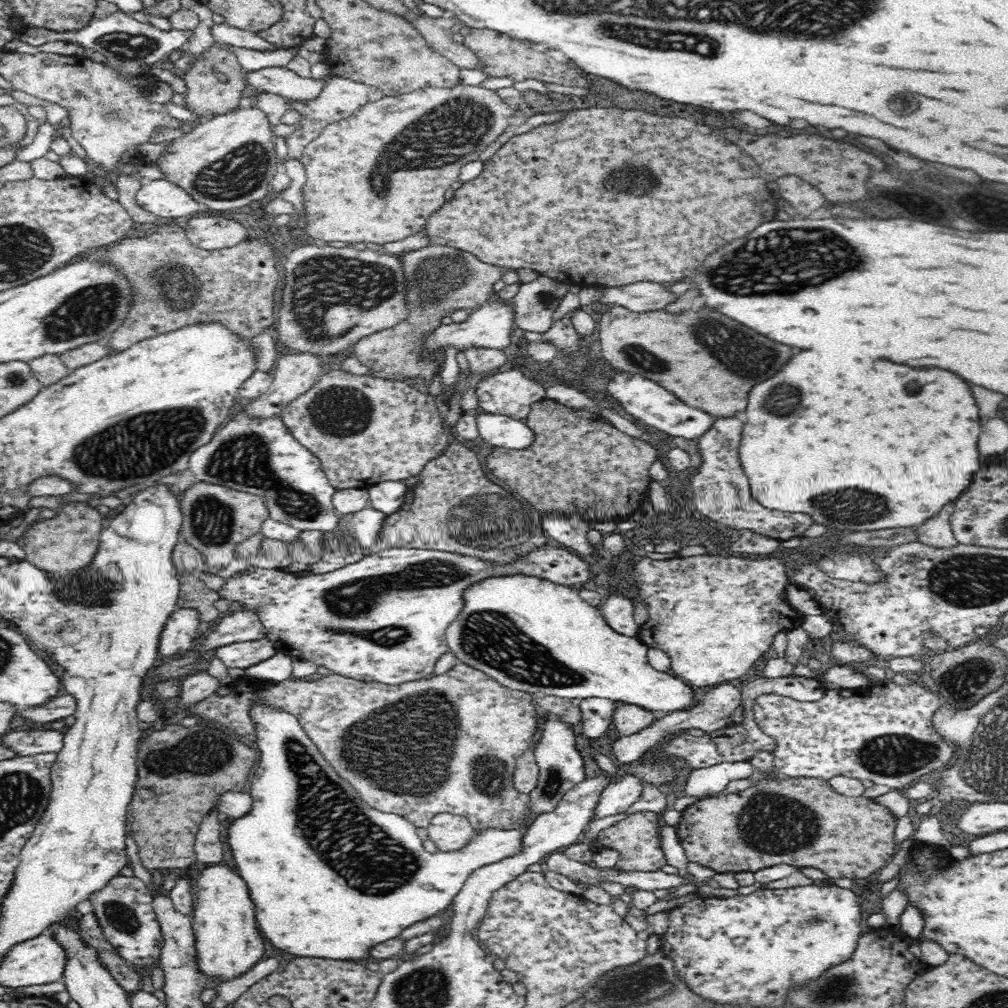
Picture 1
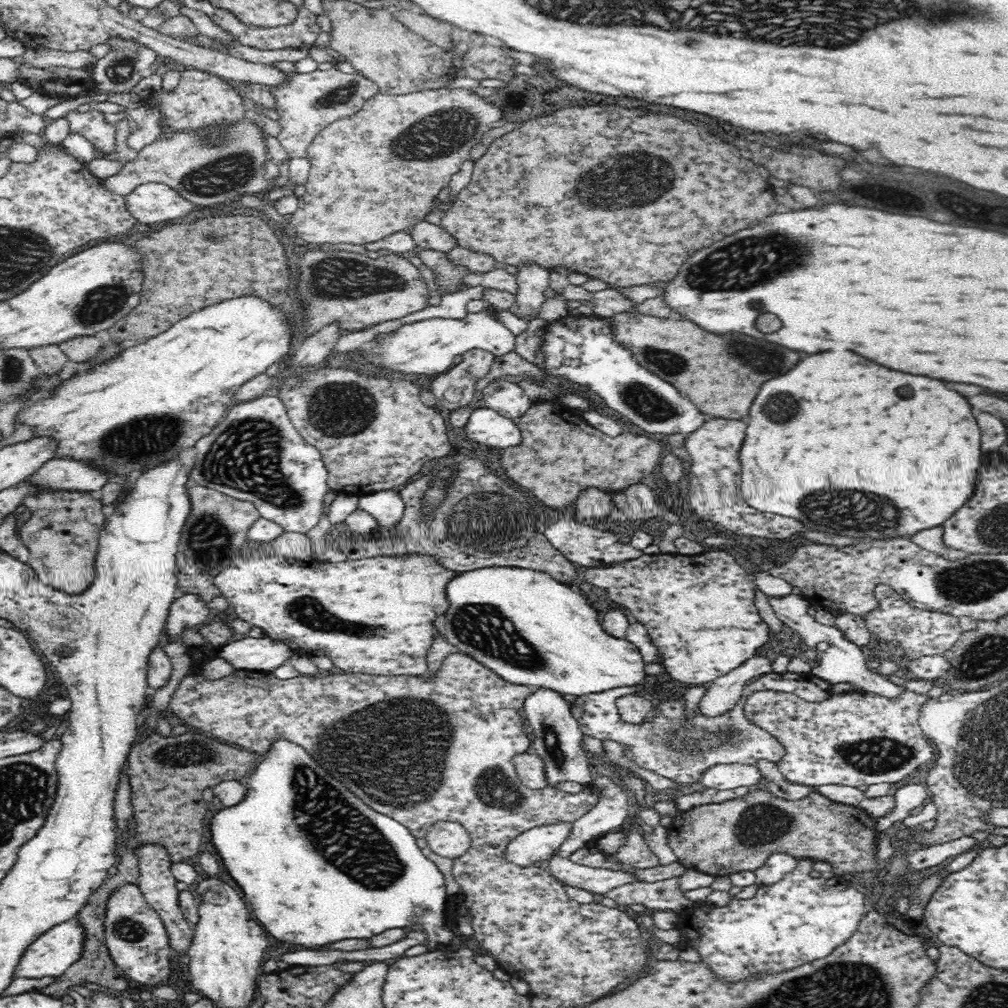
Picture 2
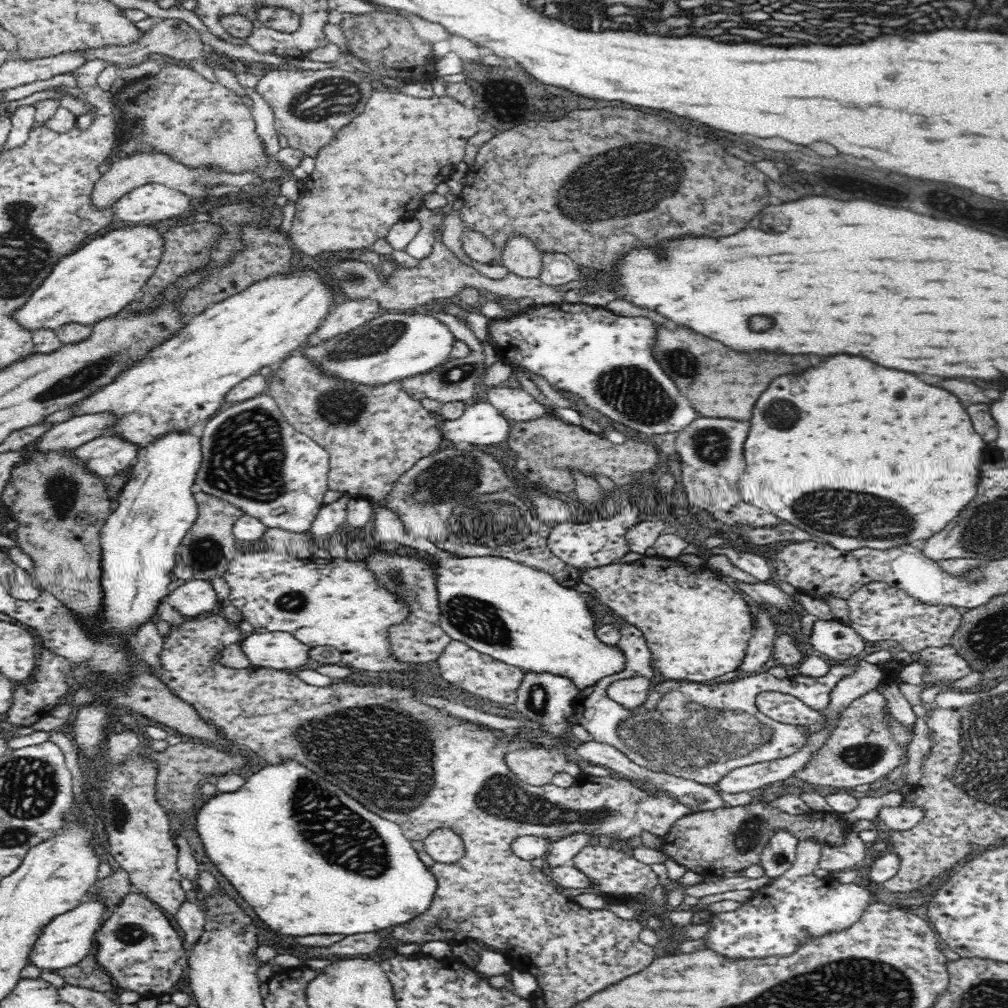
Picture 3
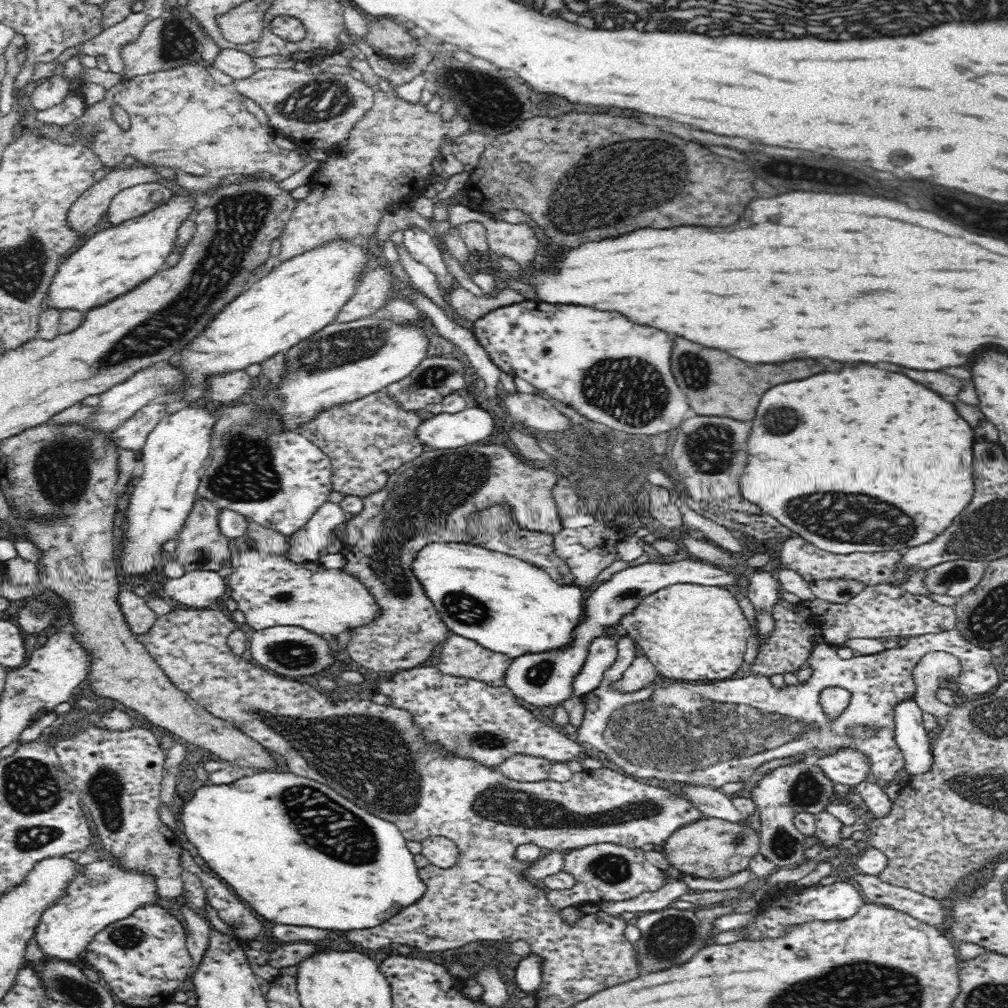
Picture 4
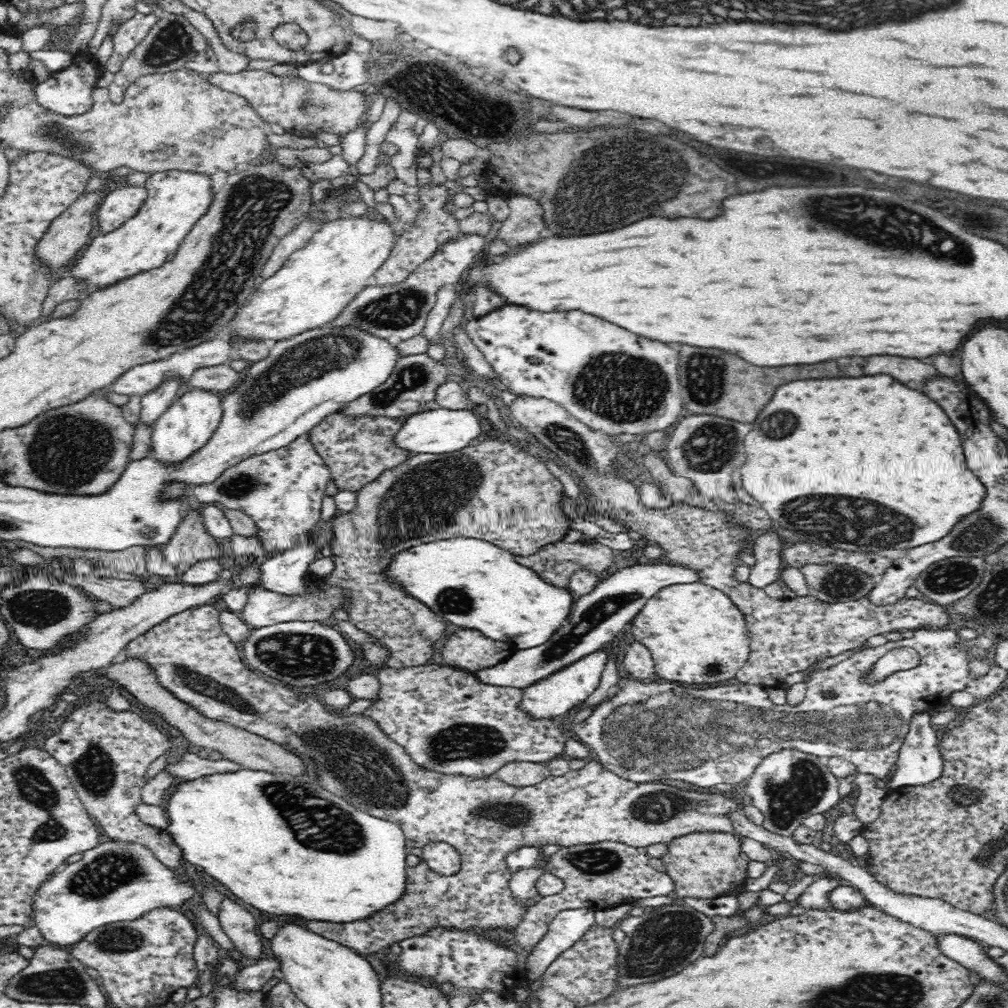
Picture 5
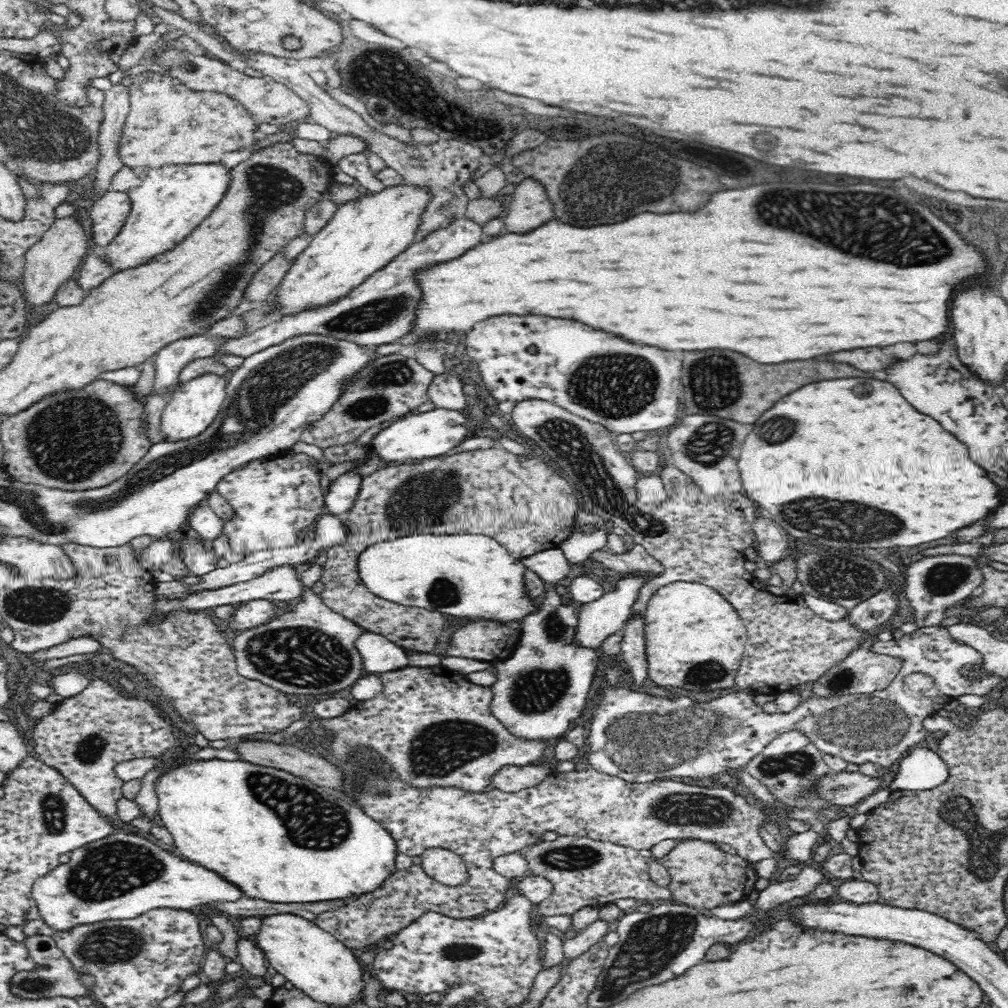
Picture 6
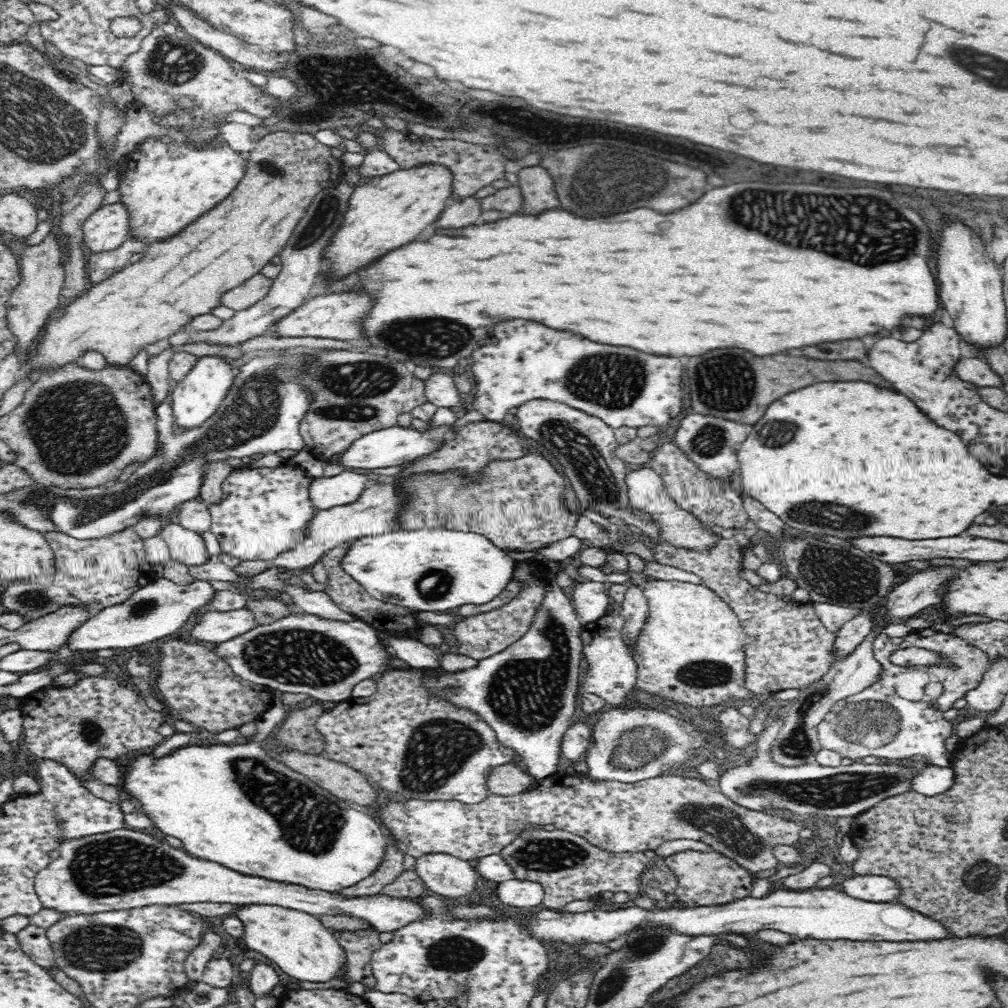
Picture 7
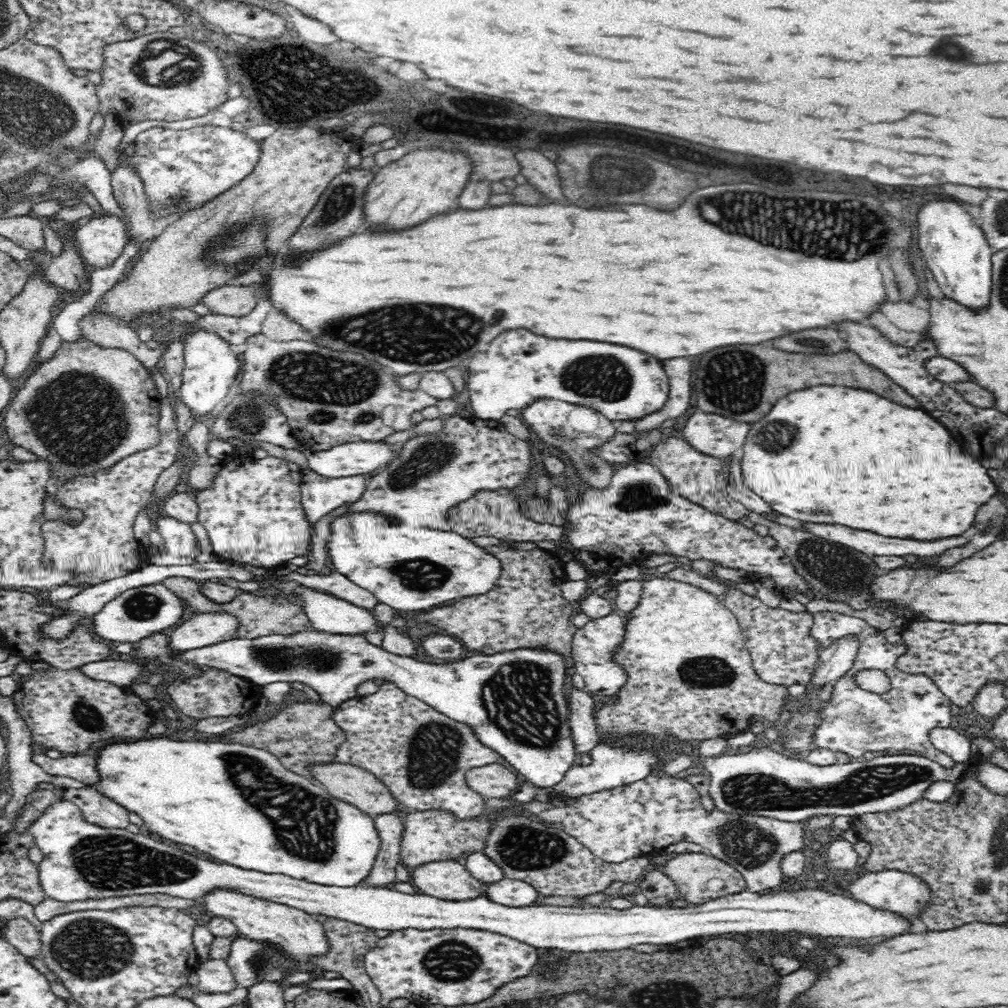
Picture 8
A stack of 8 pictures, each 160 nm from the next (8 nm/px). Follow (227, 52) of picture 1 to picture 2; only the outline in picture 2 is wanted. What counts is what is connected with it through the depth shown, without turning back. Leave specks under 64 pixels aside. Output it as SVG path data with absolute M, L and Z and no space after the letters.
M181 68L179 82L173 91L162 90L158 98L143 98L145 105L158 107L162 117L172 132L199 129L200 127L221 127L228 121L244 117L244 100L238 91L234 90L227 79L220 75L203 70Z

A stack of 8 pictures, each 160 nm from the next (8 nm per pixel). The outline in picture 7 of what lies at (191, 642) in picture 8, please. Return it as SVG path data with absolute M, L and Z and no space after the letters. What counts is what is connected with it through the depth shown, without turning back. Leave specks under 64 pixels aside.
M242 607L238 610L231 610L228 612L206 612L200 618L200 622L194 624L192 628L192 635L198 639L204 639L208 642L223 643L227 640L232 640L236 636L240 636L256 626L256 615L250 607Z

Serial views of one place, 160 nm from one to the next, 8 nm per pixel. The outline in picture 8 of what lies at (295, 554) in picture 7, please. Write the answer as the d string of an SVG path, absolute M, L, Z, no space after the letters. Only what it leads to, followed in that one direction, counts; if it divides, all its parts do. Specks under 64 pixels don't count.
M462 416L444 418L442 431L437 434L422 434L411 437L403 443L400 458L392 464L382 466L378 472L368 475L367 487L364 494L350 506L346 506L347 516L368 512L383 516L389 524L398 526L432 526L440 528L440 514L448 510L454 503L468 500L479 490L496 489L498 487L516 486L526 481L531 465L529 444L512 433L498 421L487 421Z

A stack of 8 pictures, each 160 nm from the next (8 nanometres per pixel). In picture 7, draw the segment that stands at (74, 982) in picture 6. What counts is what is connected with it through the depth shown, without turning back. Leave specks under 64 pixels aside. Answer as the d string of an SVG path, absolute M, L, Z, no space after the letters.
M28 925L24 930L16 933L18 942L22 945L24 952L34 960L38 966L46 969L58 968L56 955L50 945L50 939L46 935L46 930L36 925Z

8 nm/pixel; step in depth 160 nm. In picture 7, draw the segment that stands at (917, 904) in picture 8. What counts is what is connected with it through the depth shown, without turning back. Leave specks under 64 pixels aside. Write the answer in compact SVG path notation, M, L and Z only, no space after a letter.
M854 876L841 880L844 892L866 902L896 902L897 886L880 876Z

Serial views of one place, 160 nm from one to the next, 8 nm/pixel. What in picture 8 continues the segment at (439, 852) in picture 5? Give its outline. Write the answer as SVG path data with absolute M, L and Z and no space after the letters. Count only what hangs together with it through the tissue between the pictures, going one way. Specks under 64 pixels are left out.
M436 859L411 868L414 886L423 894L444 901L463 901L482 895L482 882L467 870L463 860Z

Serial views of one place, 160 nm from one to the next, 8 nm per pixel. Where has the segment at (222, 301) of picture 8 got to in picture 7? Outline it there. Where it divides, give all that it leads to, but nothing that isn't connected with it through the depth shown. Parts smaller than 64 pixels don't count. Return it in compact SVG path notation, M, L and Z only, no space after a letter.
M258 272L248 282L244 282L244 284L240 284L240 286L226 292L224 298L221 299L223 305L234 311L254 306L256 302L259 302L270 293L274 281L271 276Z

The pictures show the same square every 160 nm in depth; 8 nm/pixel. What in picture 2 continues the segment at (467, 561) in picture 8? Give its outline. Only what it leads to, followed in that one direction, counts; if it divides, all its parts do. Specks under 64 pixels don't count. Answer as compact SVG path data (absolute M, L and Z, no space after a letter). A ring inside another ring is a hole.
M389 488L374 491L372 494L369 492L365 495L362 494L360 496L359 508L369 512L378 519L378 529L376 532L379 532L379 534L375 536L381 536L382 539L388 540L388 538L392 538L393 526L400 520L405 509L405 504L398 488ZM511 566L462 571L458 578L448 584L446 591L450 608L436 624L443 639L509 684L537 686L556 694L577 697L608 692L614 688L640 688L649 696L664 696L668 690L664 675L656 676L656 682L648 684L649 675L640 647L626 638L609 635L598 620L598 611L590 606L586 595L544 571Z

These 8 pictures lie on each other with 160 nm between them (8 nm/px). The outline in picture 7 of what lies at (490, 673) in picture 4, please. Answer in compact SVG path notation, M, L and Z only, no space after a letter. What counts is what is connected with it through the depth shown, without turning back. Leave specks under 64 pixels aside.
M518 561L516 572L514 572L514 580L522 581L524 590L522 590L520 596L512 598L510 604L506 604L498 610L486 612L486 614L480 613L463 617L460 622L455 624L454 636L458 640L458 656L466 655L479 661L490 658L490 656L500 654L500 652L506 650L528 630L533 614L545 593L544 589L541 588L541 582L544 581L543 572L537 568L537 564Z

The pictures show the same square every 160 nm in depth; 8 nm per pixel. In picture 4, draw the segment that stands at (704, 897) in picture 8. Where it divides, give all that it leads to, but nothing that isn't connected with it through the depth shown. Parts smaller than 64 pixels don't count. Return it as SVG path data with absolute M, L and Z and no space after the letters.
M702 817L675 830L663 846L669 864L684 875L702 879L722 880L747 870L749 861L760 854L760 836L747 821L738 823L728 819Z

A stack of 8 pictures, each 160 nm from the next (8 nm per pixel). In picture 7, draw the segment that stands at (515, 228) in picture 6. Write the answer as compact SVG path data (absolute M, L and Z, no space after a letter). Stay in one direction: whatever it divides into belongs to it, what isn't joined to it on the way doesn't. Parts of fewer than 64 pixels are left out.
M536 165L516 168L516 172L522 200L520 214L540 216L546 210L554 210L560 206L552 186L552 177L547 170Z

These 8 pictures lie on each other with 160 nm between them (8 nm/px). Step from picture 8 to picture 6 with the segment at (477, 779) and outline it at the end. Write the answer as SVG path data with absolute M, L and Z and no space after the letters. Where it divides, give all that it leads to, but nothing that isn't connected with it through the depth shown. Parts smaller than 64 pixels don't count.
M539 765L502 766L491 779L491 786L511 793L538 786L552 771Z

